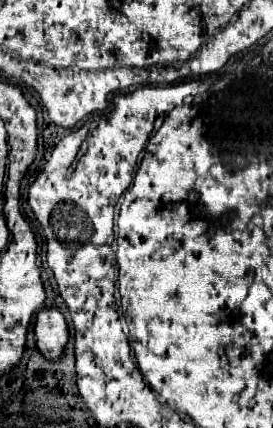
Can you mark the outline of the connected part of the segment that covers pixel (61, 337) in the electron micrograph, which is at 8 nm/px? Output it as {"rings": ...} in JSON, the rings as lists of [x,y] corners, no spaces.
{"rings":[[[54,307],[54,309],[42,309],[36,315],[34,323],[34,337],[40,353],[44,359],[56,363],[62,359],[66,343],[70,339],[68,325],[64,321],[64,315]]]}

